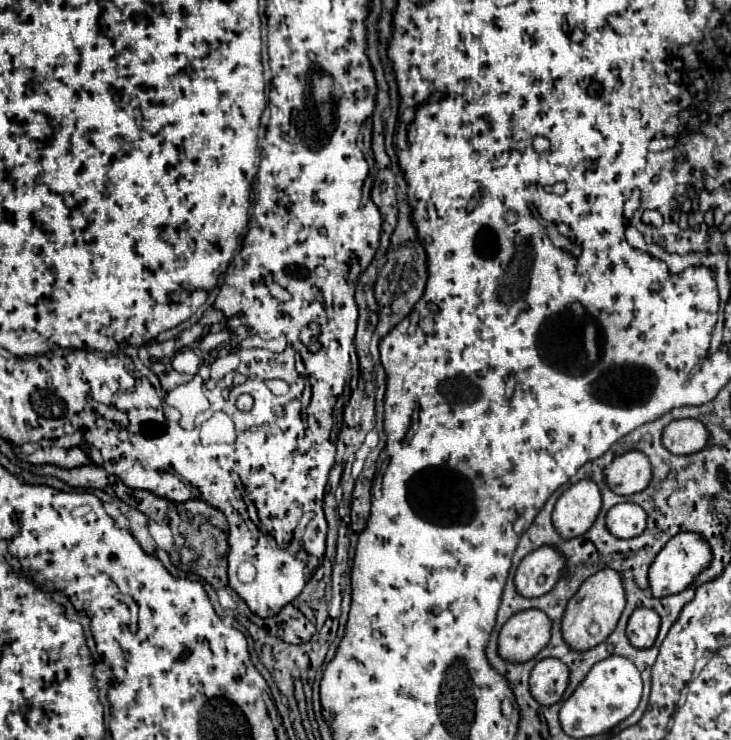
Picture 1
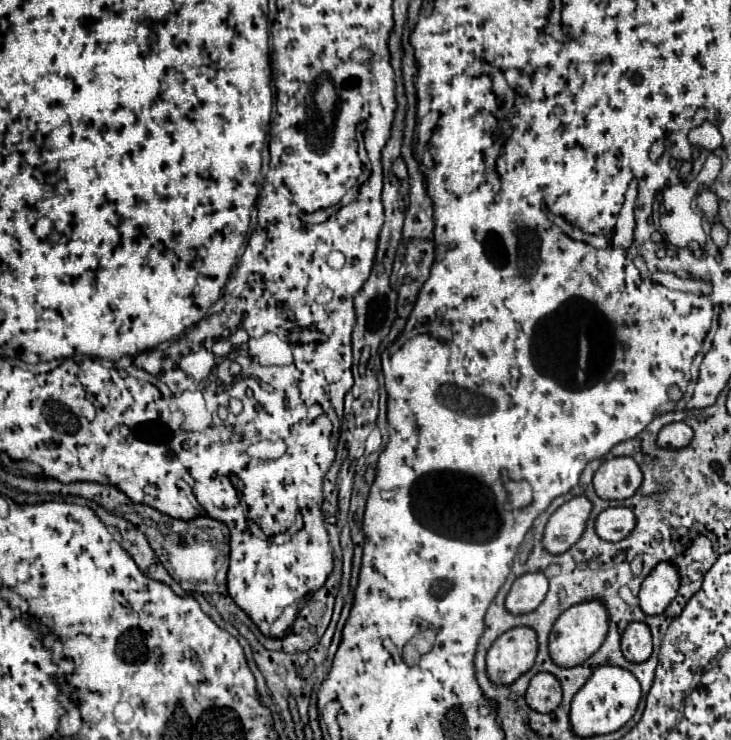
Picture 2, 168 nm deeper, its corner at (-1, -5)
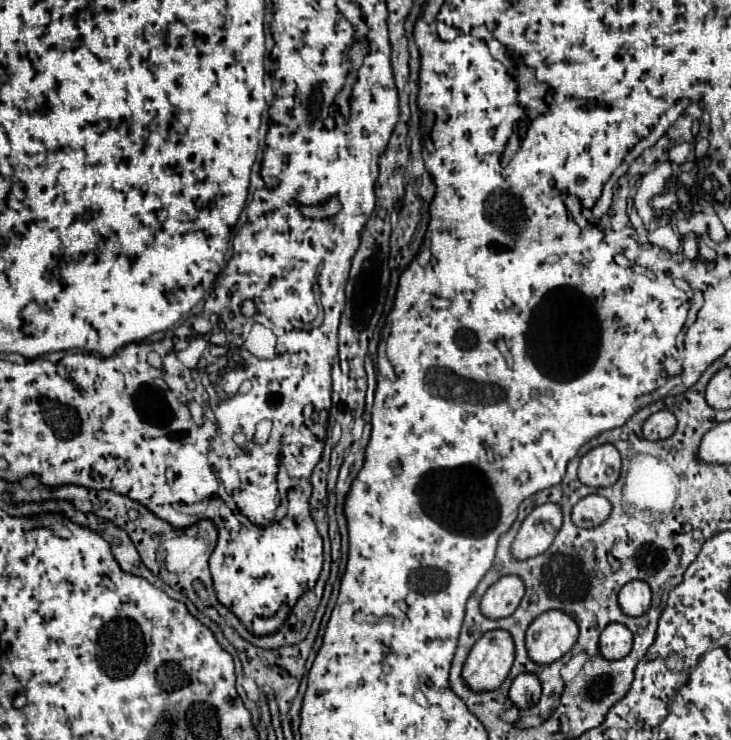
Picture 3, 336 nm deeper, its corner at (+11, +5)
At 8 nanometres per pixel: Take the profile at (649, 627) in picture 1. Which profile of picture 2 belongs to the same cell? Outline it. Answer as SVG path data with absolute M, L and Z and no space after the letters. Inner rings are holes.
M630 623L622 633L622 655L632 663L642 663L652 653L652 635L644 623Z

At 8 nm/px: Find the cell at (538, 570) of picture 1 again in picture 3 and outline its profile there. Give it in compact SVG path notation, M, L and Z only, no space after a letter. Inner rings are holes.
M506 575L488 587L480 601L480 609L490 619L508 617L520 605L524 591L524 581L520 581L520 577Z

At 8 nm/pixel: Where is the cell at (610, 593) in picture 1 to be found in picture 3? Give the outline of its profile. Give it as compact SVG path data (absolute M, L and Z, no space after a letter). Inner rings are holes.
M560 609L536 617L526 631L526 649L532 661L548 665L564 657L576 643L580 629L576 619Z

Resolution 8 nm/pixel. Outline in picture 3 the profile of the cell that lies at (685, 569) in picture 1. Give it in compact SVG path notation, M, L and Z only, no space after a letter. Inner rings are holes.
M640 579L626 583L618 593L618 603L620 603L622 611L632 617L646 613L650 609L650 599L652 599L650 585Z

